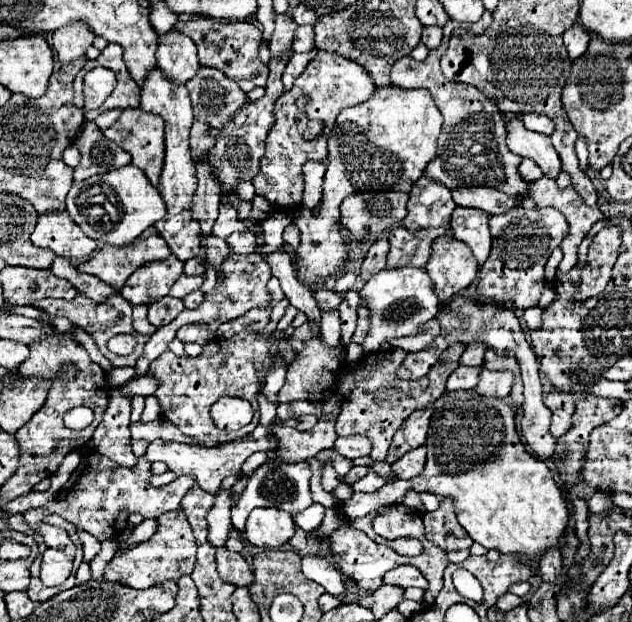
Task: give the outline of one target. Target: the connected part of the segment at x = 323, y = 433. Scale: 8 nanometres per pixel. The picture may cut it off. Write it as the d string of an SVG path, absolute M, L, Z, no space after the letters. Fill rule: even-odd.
M332 396L326 404L322 404L324 414L320 416L318 424L308 432L300 432L300 430L288 428L288 426L274 428L274 434L278 438L280 462L305 461L316 456L320 450L334 446L334 440L338 438L338 434L334 430L334 422L338 418L338 410L336 410L338 402L340 402L340 398Z

